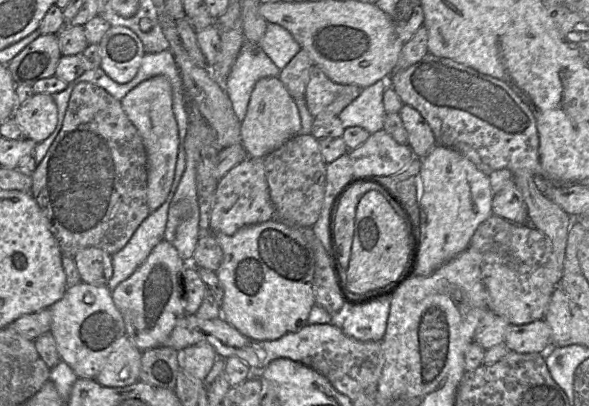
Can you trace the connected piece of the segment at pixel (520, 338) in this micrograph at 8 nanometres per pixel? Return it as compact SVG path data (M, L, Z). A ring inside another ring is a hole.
M545 320L524 325L509 324L505 346L513 352L545 354L552 347L551 328Z

